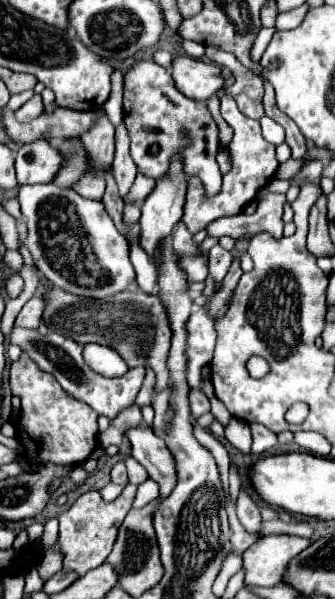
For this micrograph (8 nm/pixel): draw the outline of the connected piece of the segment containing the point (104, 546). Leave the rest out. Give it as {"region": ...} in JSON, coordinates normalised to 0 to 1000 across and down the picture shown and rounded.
{"region":[[[382,808],[370,815],[370,821],[334,838],[316,838],[299,828],[299,821],[257,821],[203,851],[167,858],[167,868],[179,871],[179,915],[191,925],[197,952],[221,952],[239,962],[251,962],[263,952],[310,942],[310,935],[322,932],[334,908],[346,902],[352,878],[364,875],[370,861],[394,848],[400,818],[406,818],[400,808]]]}

